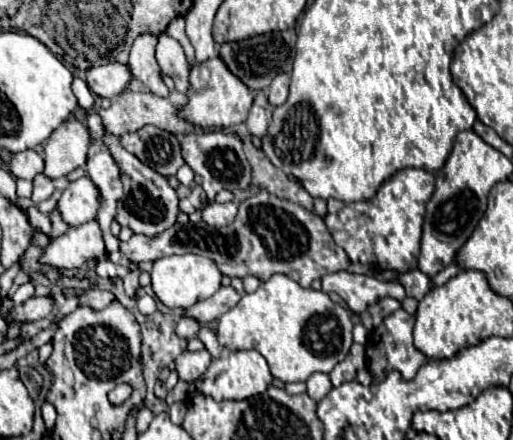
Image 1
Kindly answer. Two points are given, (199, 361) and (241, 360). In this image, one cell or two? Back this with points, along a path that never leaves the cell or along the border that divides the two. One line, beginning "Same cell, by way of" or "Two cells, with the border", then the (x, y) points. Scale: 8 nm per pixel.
Two cells, with the border (190, 384), (207, 372), (212, 358)

